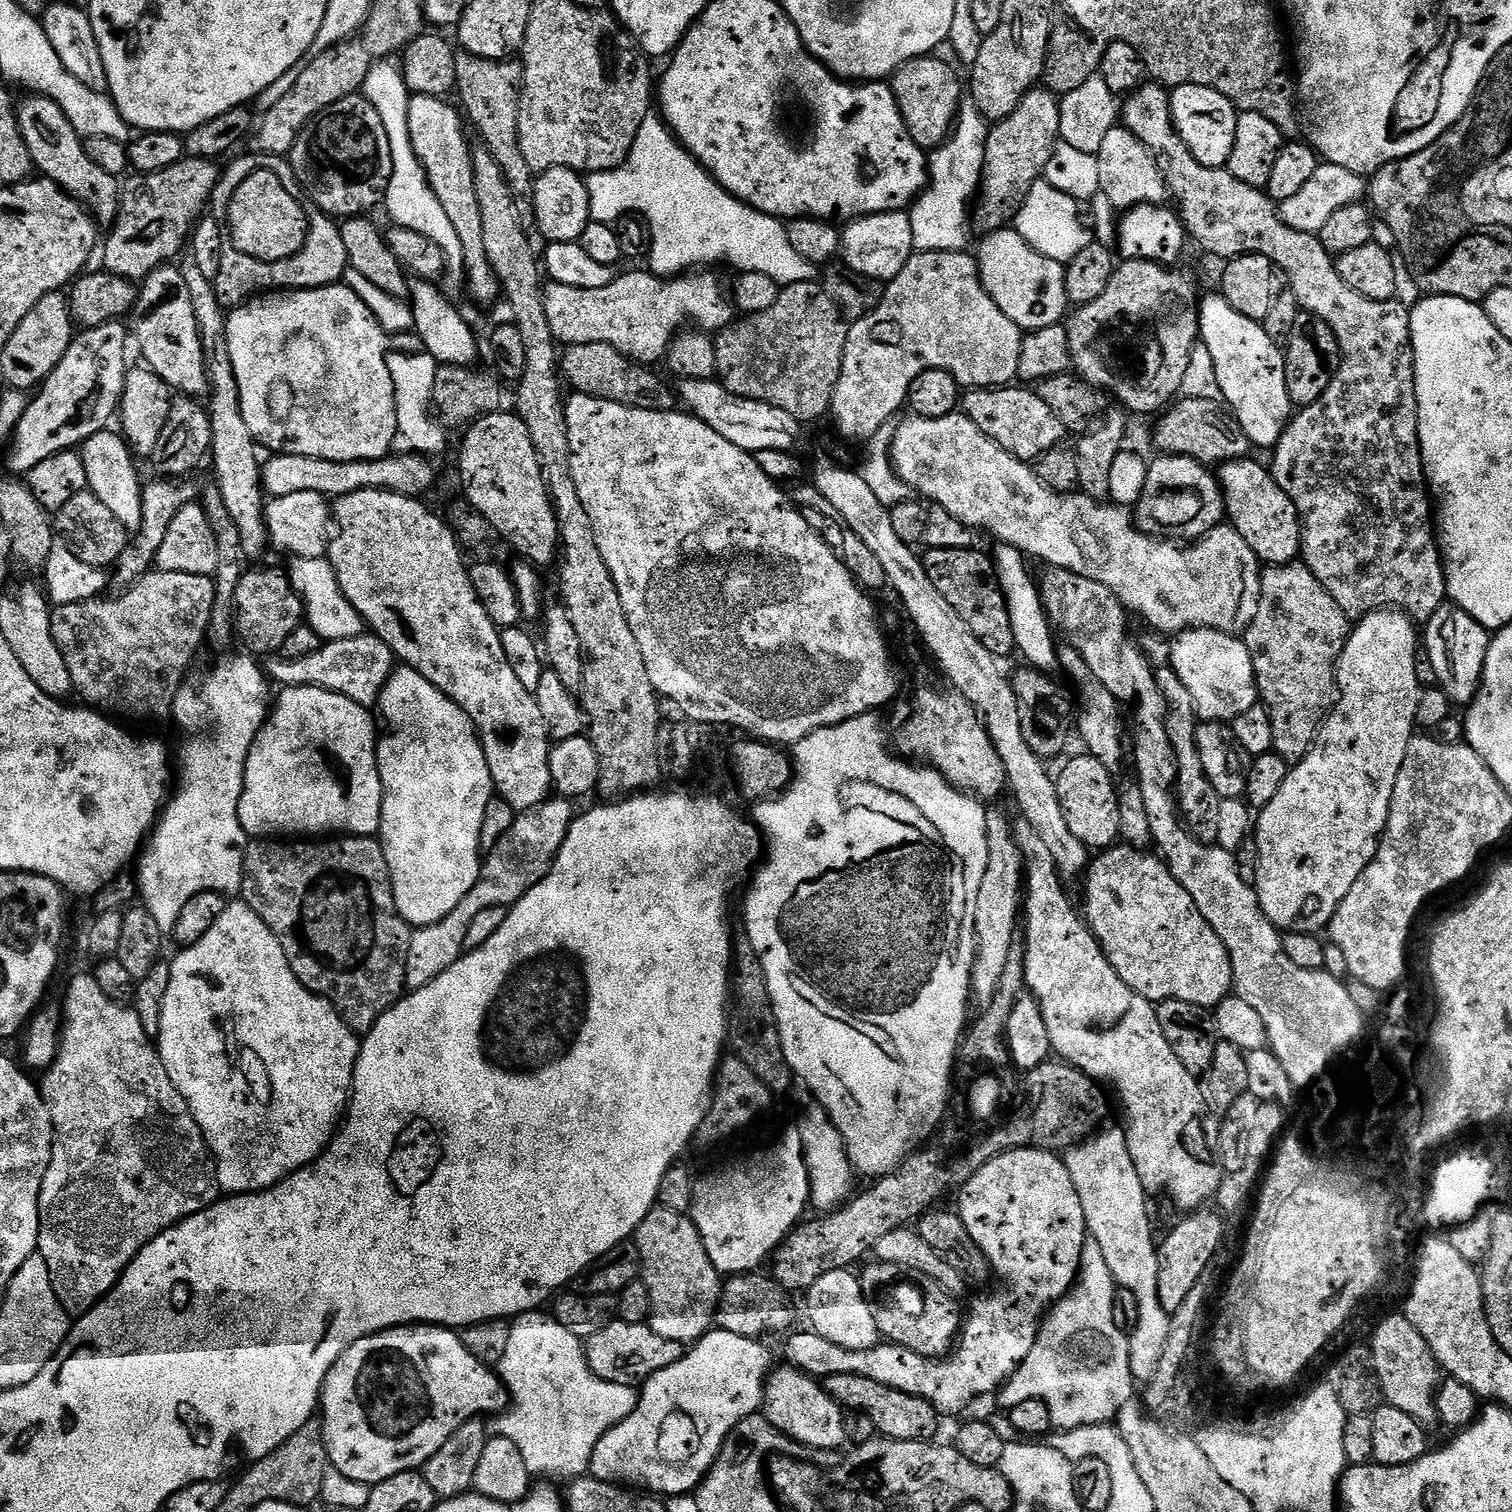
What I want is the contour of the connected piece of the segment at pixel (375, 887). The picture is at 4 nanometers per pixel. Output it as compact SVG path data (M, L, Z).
M347 834L341 835L339 838L332 838L336 840L324 840L328 838L320 838L317 844L308 844L312 842L285 842L280 838L256 838L251 841L244 849L244 881L240 887L242 893L243 903L246 903L252 907L254 914L258 914L258 918L262 918L262 922L266 922L266 926L270 926L270 930L278 938L278 942L282 946L282 950L286 954L286 958L290 962L290 966L294 970L294 974L298 978L298 982L302 982L302 986L306 986L314 994L319 996L326 996L331 1000L333 1006L340 1011L340 1017L351 1026L352 1031L357 1034L367 1034L378 1022L378 1018L384 1012L387 1012L392 1005L401 1000L406 992L406 954L408 953L408 943L412 937L413 929L406 923L403 918L400 917L400 911L396 909L396 903L394 902L394 894L392 893L392 875L388 869L388 863L386 862L386 854L384 853L384 846L380 843L379 839L371 836L349 836Z

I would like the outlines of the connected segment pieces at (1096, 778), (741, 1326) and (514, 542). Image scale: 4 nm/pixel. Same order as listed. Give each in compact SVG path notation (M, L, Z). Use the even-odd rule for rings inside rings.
M1081 754L1076 756L1055 777L1056 793L1066 818L1066 826L1090 850L1107 850L1121 839L1120 792L1114 781L1114 773L1098 758Z
M741 1274L725 1279L720 1290L720 1304L716 1308L715 1327L722 1332L742 1334L755 1340L763 1337L763 1332L787 1333L796 1320L792 1309L790 1293L771 1275ZM788 1328L788 1329L787 1329Z
M501 410L489 416L483 416L481 420L475 420L473 424L468 425L463 436L464 445L460 448L460 484L464 487L464 492L462 492L463 499L472 504L472 510L478 511L485 516L497 537L500 535L510 547L516 548L517 554L520 555L517 557L523 558L533 566L541 566L540 564L555 565L560 551L560 531L558 530L556 507L552 505L552 495L548 492L548 483L544 481L544 468L540 464L540 459L536 457L534 442L530 442L530 430L526 430L526 422L522 422L522 418L516 415L515 411Z

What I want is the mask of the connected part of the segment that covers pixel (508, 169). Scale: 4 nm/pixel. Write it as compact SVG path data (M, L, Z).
M460 50L456 53L458 78L456 92L464 103L463 115L467 123L476 127L481 136L483 147L494 154L498 166L502 166L502 174L514 194L515 208L524 228L535 227L535 216L532 212L535 175L526 166L526 158L522 158L520 139L518 138L518 110L520 109L520 89L524 87L524 66L519 59L487 60L474 54Z

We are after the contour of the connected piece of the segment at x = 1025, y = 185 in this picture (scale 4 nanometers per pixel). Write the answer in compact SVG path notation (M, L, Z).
M1044 86L1031 88L1014 114L991 125L984 144L984 174L974 204L975 231L996 232L1015 221L1031 187L1043 177L1059 140L1060 100L1057 93Z

